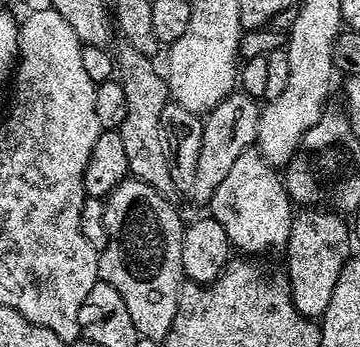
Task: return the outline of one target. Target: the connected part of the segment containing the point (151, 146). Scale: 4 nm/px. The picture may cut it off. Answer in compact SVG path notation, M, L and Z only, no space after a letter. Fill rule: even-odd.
M122 44L121 50L115 53L115 69L119 74L119 80L123 87L123 95L127 95L127 116L123 119L119 130L123 139L123 147L127 150L127 159L129 160L130 174L136 180L147 183L151 187L155 187L155 191L166 195L174 192L173 187L173 150L169 144L167 130L161 123L163 115L163 107L170 104L169 87L166 78L159 70L153 66L154 58L147 53L135 51L129 44Z

